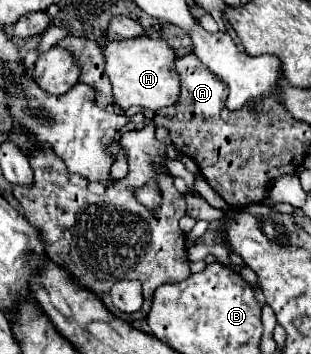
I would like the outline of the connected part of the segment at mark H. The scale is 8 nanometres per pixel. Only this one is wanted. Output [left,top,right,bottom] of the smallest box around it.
[103,38,179,112]

